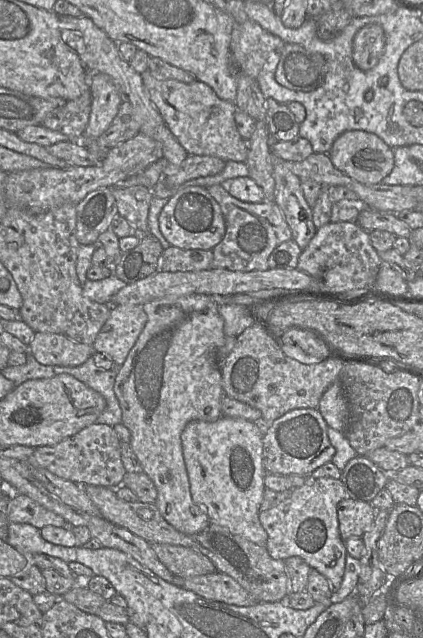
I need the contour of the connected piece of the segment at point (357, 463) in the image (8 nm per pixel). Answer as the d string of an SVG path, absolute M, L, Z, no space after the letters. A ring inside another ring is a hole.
M357 455L347 462L341 471L340 480L345 488L346 498L371 502L385 488L388 478L388 473L367 456Z

